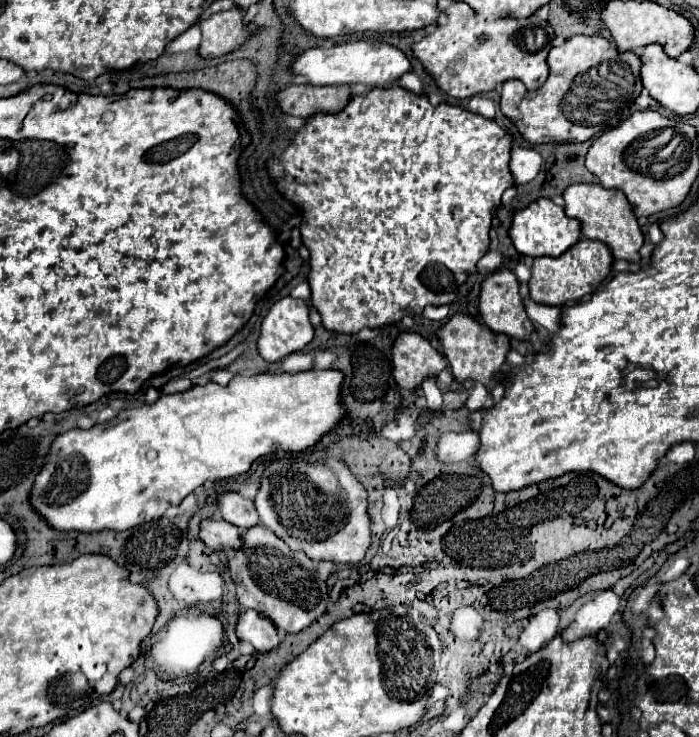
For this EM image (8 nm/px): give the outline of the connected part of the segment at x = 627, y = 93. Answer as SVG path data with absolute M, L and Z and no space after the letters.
M571 37L549 51L547 63L551 73L543 87L529 91L517 79L509 79L501 93L501 111L515 121L531 145L587 141L595 133L615 127L619 109L631 105L643 89L639 55L621 53L603 37Z

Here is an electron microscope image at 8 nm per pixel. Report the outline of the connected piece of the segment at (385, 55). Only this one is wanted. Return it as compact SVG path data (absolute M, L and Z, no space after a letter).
M353 41L335 45L331 49L307 49L301 57L297 57L291 65L297 75L305 75L311 85L353 85L365 83L371 87L385 87L397 83L405 73L411 71L411 61L401 49L387 43L371 43L371 41Z

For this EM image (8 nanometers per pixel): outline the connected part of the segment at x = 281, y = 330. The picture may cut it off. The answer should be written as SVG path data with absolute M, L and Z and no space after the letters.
M285 297L277 301L261 323L259 353L275 363L311 343L315 331L309 321L309 307L303 299Z

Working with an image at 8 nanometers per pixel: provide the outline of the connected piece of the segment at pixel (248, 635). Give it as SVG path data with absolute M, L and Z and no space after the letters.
M245 611L239 615L237 637L249 641L257 653L269 653L279 645L277 627L257 611Z

